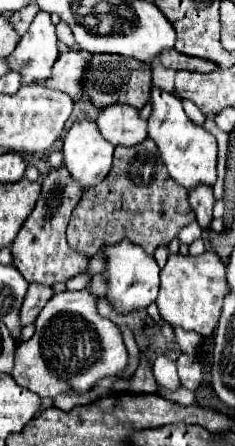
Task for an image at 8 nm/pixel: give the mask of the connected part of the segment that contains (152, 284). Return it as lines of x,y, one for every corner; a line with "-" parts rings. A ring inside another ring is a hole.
120,242
114,246
104,246
106,252
106,274
108,274
108,290
110,290
110,304
120,312
132,312
132,310
144,310
148,304
156,302
158,296
158,284
160,284
160,268
154,260
154,256
148,256
142,248
136,244

